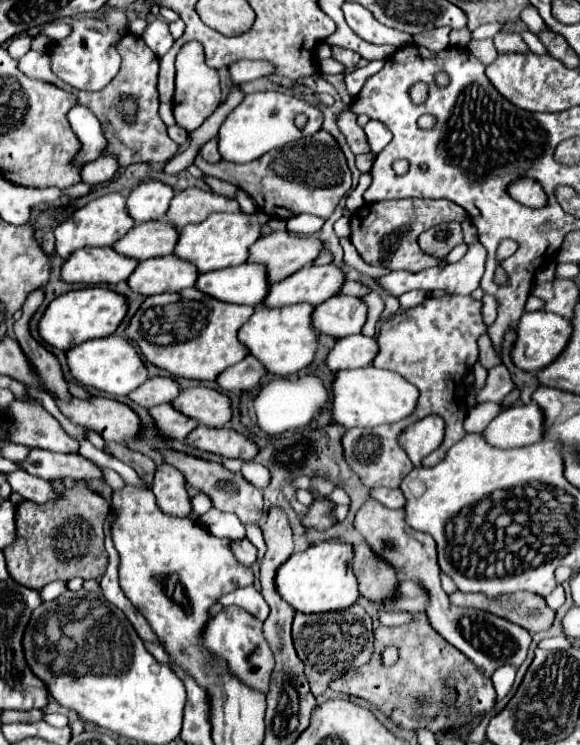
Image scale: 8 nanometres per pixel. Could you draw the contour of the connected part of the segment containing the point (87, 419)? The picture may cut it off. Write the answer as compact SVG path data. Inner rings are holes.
M91 396L89 402L73 398L71 402L63 404L61 400L55 400L59 404L59 410L75 424L85 426L87 430L95 430L103 436L105 442L125 442L133 438L139 430L139 418L137 414L109 398L97 398Z

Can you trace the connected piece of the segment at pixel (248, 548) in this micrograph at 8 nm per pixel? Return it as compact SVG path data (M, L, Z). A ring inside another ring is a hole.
M241 538L241 540L231 540L231 552L235 554L235 558L241 562L241 564L245 564L245 566L251 566L253 562L255 562L255 554L257 554L257 550L255 550L255 546L247 540L247 538Z

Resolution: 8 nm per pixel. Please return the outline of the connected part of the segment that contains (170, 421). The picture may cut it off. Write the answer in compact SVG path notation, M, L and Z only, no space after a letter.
M159 404L149 408L149 416L153 418L155 428L163 436L167 436L167 440L183 440L187 432L191 432L197 426L195 420L187 420L187 416L179 416L179 412L171 408L171 404Z

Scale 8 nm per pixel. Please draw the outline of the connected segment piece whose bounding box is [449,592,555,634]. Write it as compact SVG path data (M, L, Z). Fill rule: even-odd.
M455 592L449 598L457 606L471 606L471 608L479 608L479 610L491 612L495 616L501 616L501 618L529 630L531 634L547 630L555 618L555 612L551 612L547 608L545 600L531 592L519 592L513 596L505 596L503 600L497 600L497 602L487 600L487 596L463 594L463 592Z

